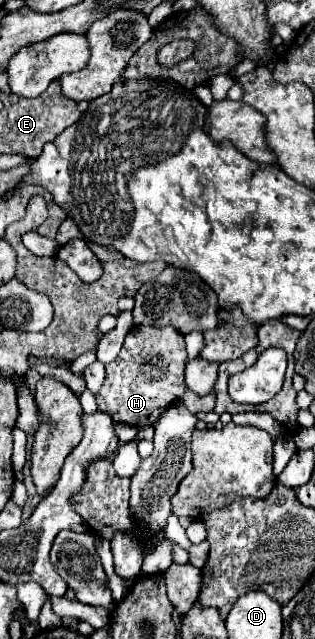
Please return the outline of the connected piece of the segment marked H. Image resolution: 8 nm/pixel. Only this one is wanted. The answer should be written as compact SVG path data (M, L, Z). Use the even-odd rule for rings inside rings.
M136 327L124 339L122 351L116 361L106 365L106 379L102 389L96 393L96 403L100 411L112 415L116 423L130 427L150 427L156 419L170 407L174 399L184 399L187 409L196 414L214 409L214 391L204 399L188 393L184 385L184 365L186 365L186 347L184 337L176 329L154 329L154 327Z

